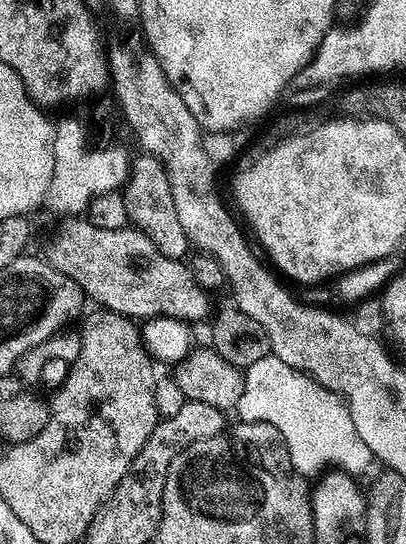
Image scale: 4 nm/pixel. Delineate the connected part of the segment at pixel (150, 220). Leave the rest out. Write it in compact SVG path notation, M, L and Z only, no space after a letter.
M138 154L128 164L126 183L121 189L126 203L126 219L139 232L143 232L148 239L164 254L173 260L182 260L188 249L188 241L184 234L184 226L180 226L180 218L176 218L176 210L172 206L171 190L164 174L162 163L155 156Z

